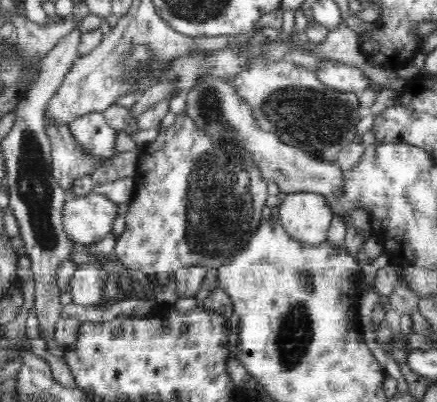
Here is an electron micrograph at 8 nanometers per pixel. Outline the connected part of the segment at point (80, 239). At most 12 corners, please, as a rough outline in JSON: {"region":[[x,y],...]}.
{"region":[[103,194],[72,195],[63,227],[88,245],[111,232],[117,204]]}

